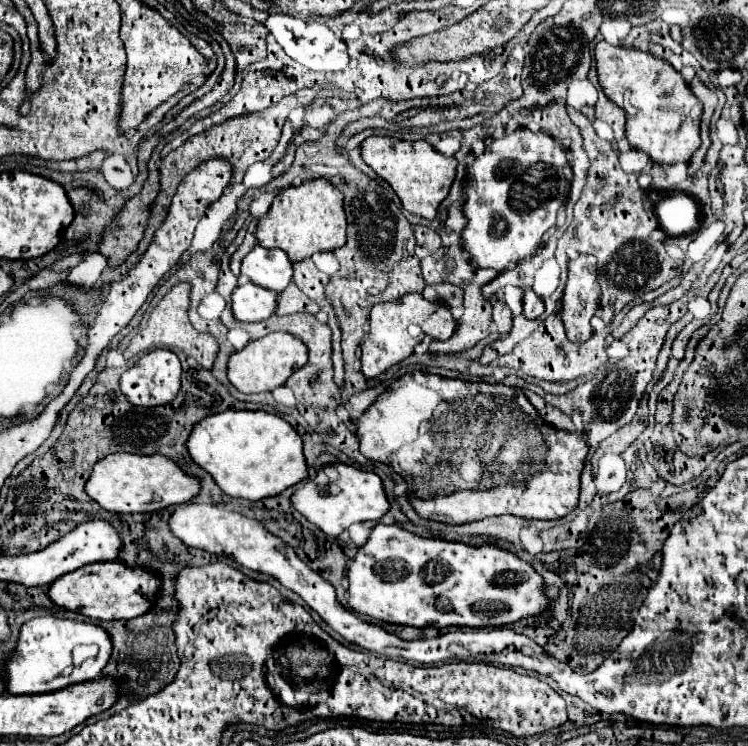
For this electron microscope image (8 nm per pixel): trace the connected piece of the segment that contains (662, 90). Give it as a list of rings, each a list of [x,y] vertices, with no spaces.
[[[606,41],[596,45],[596,65],[598,65],[598,79],[600,87],[604,89],[606,97],[614,101],[618,107],[626,111],[626,139],[634,149],[644,151],[652,161],[660,165],[670,165],[678,161],[690,161],[692,153],[700,147],[700,117],[702,107],[696,95],[690,91],[688,83],[682,75],[664,59],[658,59],[650,53],[626,47],[614,47]]]

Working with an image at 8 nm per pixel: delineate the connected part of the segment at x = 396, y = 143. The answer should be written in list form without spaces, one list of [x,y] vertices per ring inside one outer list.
[[[368,137],[362,143],[362,159],[370,165],[388,185],[396,191],[402,201],[402,207],[424,219],[434,219],[438,205],[448,197],[450,187],[456,179],[454,157],[446,157],[438,153],[426,141],[402,141],[396,137]]]

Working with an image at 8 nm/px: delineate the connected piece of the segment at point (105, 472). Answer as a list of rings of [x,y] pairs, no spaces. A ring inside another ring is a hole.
[[[114,453],[94,465],[86,483],[86,493],[106,511],[112,513],[156,513],[172,505],[192,501],[200,493],[200,479],[180,469],[174,459],[166,455],[136,455]]]

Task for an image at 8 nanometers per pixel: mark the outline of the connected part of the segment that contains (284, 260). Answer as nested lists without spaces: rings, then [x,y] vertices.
[[[256,245],[242,259],[242,273],[248,275],[252,283],[282,293],[290,285],[294,269],[282,249],[266,249]]]

